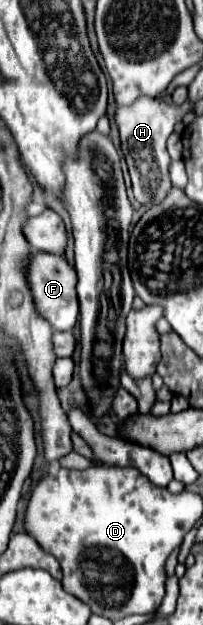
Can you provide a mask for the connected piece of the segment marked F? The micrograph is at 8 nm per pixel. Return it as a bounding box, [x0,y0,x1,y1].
[25,251,79,331]

